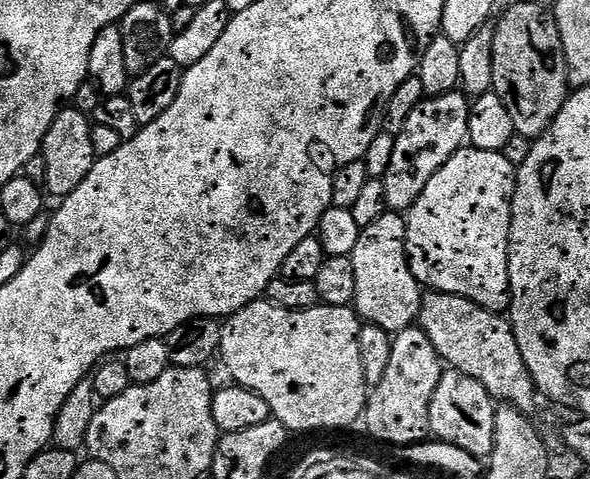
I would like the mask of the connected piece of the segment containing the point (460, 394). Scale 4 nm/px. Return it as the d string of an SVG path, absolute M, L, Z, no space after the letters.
M458 373L444 374L429 405L429 431L440 443L461 449L483 461L493 449L497 403L477 381Z

